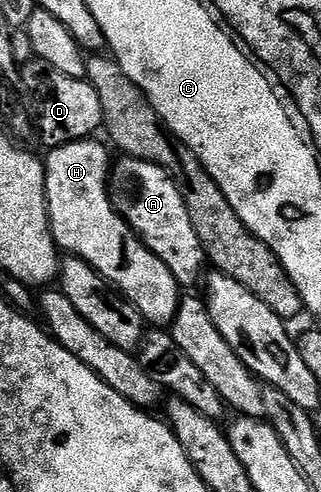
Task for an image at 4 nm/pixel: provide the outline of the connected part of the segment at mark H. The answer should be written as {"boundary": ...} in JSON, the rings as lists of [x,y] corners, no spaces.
{"boundary":[[[99,140],[56,146],[48,153],[51,155],[45,158],[47,216],[51,219],[51,237],[64,255],[88,262],[106,282],[117,288],[122,297],[139,309],[144,323],[155,328],[170,327],[181,301],[179,281],[164,262],[153,256],[135,229],[115,211],[109,193],[112,151],[95,141]]]}

